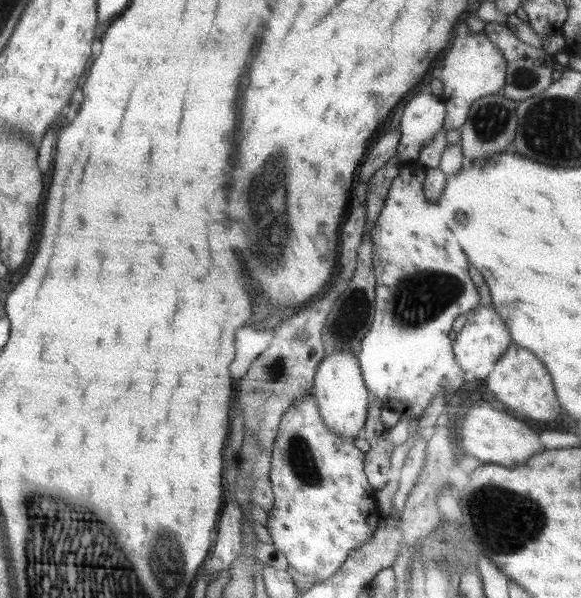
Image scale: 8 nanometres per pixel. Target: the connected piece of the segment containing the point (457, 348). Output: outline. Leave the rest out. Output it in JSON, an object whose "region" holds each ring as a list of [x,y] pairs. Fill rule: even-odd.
{"region":[[[479,305],[477,309],[473,309],[467,315],[469,315],[469,321],[467,321],[465,329],[459,331],[459,335],[453,341],[453,353],[455,353],[457,363],[465,371],[465,383],[467,381],[481,381],[481,379],[485,383],[491,369],[495,369],[497,361],[513,345],[513,337],[511,337],[507,323],[501,321],[501,317],[495,313],[495,309],[491,305]]]}

